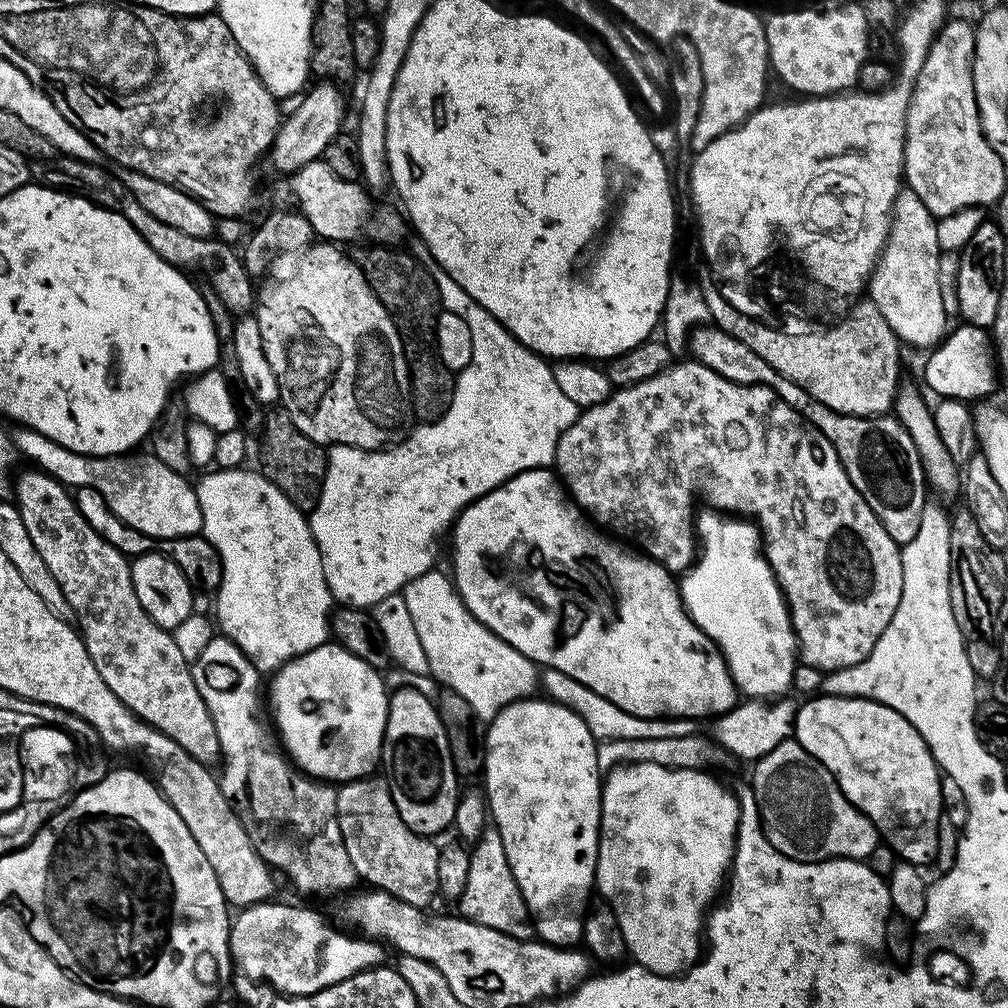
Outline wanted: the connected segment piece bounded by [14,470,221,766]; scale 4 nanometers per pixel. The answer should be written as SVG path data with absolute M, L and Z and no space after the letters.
M31 471L22 473L17 480L15 477L14 503L20 509L22 522L26 522L26 530L30 530L30 542L34 542L38 554L42 554L42 562L46 562L50 574L54 574L54 582L62 586L62 594L71 615L76 615L75 623L102 682L106 682L108 689L145 724L151 724L178 742L178 746L182 746L182 750L186 750L198 762L215 765L215 760L217 763L221 759L220 743L210 710L194 682L190 664L186 658L182 658L181 651L175 645L173 633L167 628L159 628L142 610L138 594L134 594L129 557L124 557L110 541L103 540L92 529L91 522L80 513L79 506L72 501L73 493L65 485L46 472Z

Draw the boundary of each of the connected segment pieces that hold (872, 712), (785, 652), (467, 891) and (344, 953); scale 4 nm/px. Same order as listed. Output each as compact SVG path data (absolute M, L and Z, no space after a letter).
M816 694L805 700L808 701L804 705L801 703L795 713L794 733L803 740L801 746L819 756L836 776L840 776L844 792L864 808L870 822L878 827L879 835L889 840L887 843L901 861L924 866L936 852L936 823L942 820L942 773L915 724L898 710L863 696Z
M704 512L695 517L694 532L698 537L698 555L694 563L680 577L678 591L680 601L684 603L684 609L688 611L688 616L701 628L713 644L720 649L723 658L728 663L728 670L732 673L732 681L737 689L748 698L780 698L785 695L784 691L792 688L792 675L798 663L798 645L796 642L796 632L792 629L792 614L788 611L788 602L784 599L784 592L780 588L780 583L776 581L776 573L772 571L772 566L768 562L765 549L762 547L762 533L755 523L748 518L737 518L735 515L719 516L716 512Z
M496 846L486 862L487 850L480 848L470 855L470 874L466 878L466 886L458 901L459 915L465 920L473 920L482 926L490 926L490 930L498 930L507 936L519 940L529 939L534 928L530 923L528 901L522 898L518 890L518 882L514 882L514 874L503 858L503 849Z
M274 901L252 904L235 915L229 925L228 949L241 973L263 979L279 995L309 996L385 961L386 950L379 941L338 932L312 910Z

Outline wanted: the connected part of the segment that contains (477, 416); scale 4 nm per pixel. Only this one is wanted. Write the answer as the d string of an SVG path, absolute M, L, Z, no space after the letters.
M433 267L432 277L438 286L441 305L447 311L458 314L458 318L462 318L462 322L466 322L466 327L470 329L470 338L474 341L472 361L456 376L456 389L452 395L450 406L439 418L431 422L420 422L420 425L417 423L403 440L387 448L369 450L355 448L349 444L331 445L326 452L324 483L320 485L320 497L316 500L315 508L310 512L314 542L317 543L321 558L324 560L323 572L329 590L333 594L333 601L350 608L372 610L388 595L399 593L411 579L432 570L434 568L432 547L436 544L436 536L442 535L443 532L445 535L462 509L467 504L474 503L479 496L485 496L486 493L492 492L499 484L504 484L526 468L549 467L550 462L556 459L557 439L576 421L578 415L576 404L570 402L570 398L566 398L566 394L562 394L562 390L558 387L558 382L552 373L553 365L545 357L538 355L537 352L531 352L526 346L522 346L522 342L518 342L511 336L506 330L506 326L502 326L502 322L498 322L498 318L494 318L485 308L478 306L478 302L474 302L474 298L470 298L470 294L466 294L466 290L462 290L462 286L458 286L458 282L454 282L454 278L445 268Z

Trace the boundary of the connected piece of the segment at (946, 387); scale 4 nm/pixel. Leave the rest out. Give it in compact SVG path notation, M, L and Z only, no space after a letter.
M960 324L937 345L928 355L924 366L924 380L937 396L947 399L960 399L965 402L985 399L994 388L996 372L990 358L990 338L983 328L972 324Z

